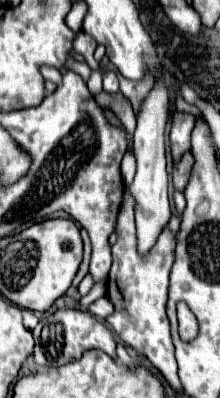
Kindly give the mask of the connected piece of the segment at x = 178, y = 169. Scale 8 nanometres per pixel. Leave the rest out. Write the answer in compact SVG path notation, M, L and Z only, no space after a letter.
M184 153L180 163L174 165L174 187L178 191L184 191L186 185L188 185L188 179L192 175L192 167L194 167L194 159L192 159L192 153Z

